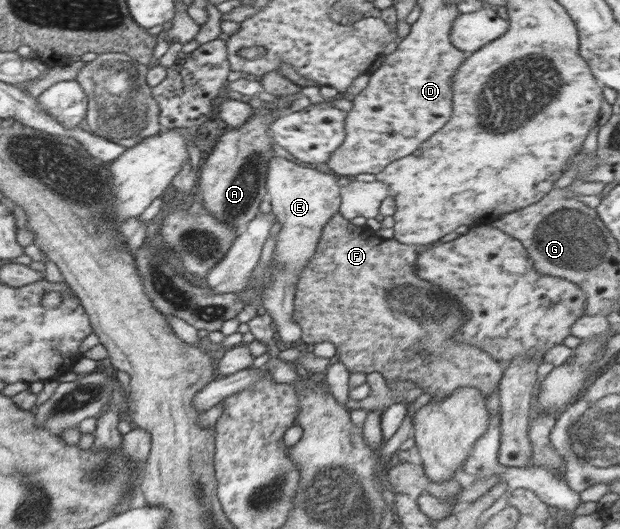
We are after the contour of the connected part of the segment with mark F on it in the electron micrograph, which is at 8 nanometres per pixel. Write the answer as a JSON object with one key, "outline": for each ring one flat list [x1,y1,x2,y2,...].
{"outline":[[337,212,323,227,317,251,309,259,297,283,291,319,302,327,302,341,313,345,334,343,340,361,351,373,377,371,386,382,412,381,422,387,424,393,431,395,433,401,441,401,461,387,478,389,487,398,498,389,505,367,501,367,484,350,454,339,464,324,462,307,455,307,453,299,437,285,420,279,417,268,417,259,423,251,457,237,460,237,459,233,452,232,433,245,407,245,394,238,382,239,374,232,369,233,366,226,355,228,351,220]]}

